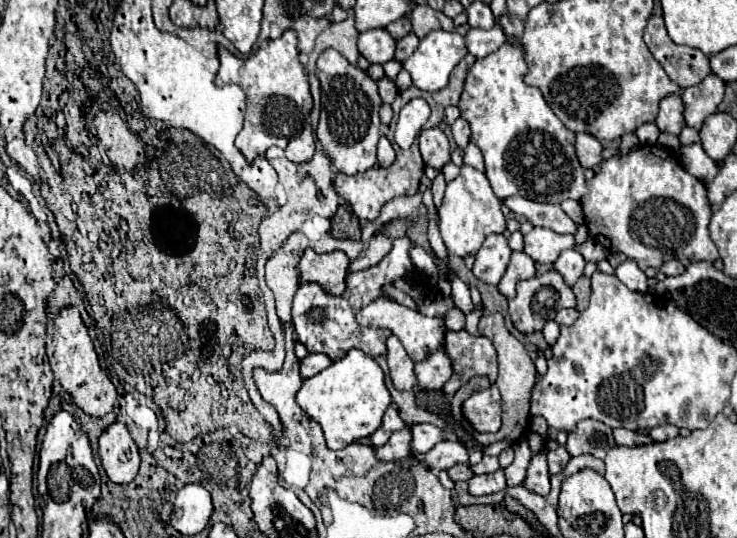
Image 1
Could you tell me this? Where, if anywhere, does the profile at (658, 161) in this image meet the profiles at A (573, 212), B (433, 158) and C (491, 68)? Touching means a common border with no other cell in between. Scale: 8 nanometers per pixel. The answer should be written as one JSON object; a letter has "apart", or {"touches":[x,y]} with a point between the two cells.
{"A":{"touches":[582,211]},"B":"apart","C":{"touches":[586,191]}}

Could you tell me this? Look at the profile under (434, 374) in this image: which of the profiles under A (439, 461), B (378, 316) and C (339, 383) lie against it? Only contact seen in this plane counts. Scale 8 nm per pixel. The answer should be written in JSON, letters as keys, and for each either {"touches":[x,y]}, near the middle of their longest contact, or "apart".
{"A":"apart","B":{"touches":[430,354]},"C":"apart"}

